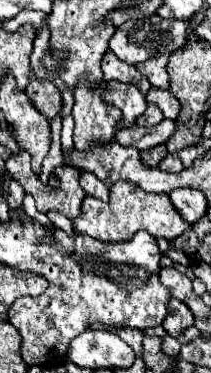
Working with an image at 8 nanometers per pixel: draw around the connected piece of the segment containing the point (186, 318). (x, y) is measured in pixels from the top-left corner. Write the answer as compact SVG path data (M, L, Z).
M170 299L170 311L168 311L168 315L166 315L164 323L162 323L166 333L170 337L178 337L192 325L194 325L192 311L186 305L182 305L178 299Z

